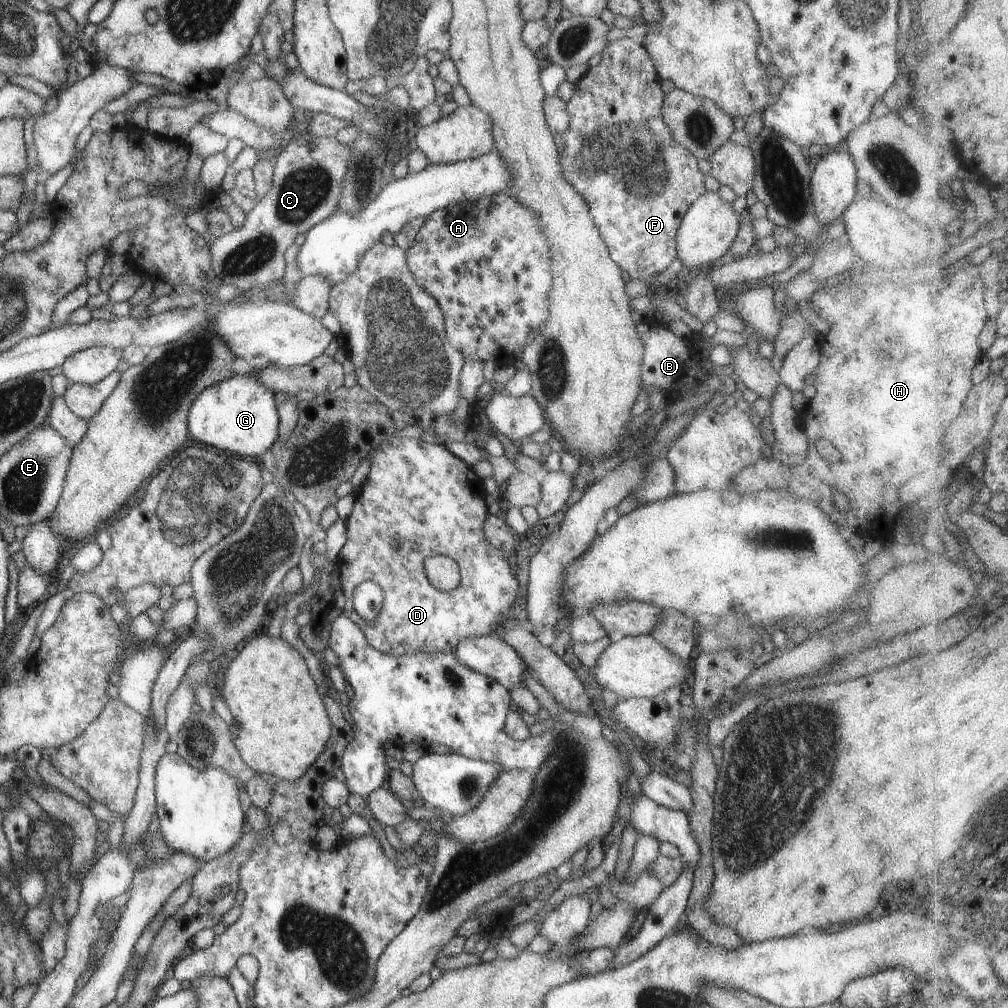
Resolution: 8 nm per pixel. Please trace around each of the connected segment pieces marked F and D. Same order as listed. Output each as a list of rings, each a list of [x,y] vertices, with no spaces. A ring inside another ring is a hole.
[[[622,38],[620,40],[610,41],[608,46],[602,52],[602,61],[594,67],[590,67],[585,75],[582,75],[574,84],[574,94],[567,102],[566,112],[570,115],[570,124],[562,134],[564,141],[564,150],[559,151],[560,166],[562,166],[562,176],[566,182],[570,182],[574,186],[574,190],[584,197],[586,206],[590,209],[590,216],[594,220],[594,224],[598,227],[598,232],[602,235],[602,240],[608,245],[610,256],[622,271],[628,272],[632,279],[640,279],[647,281],[652,275],[661,273],[667,266],[670,266],[678,257],[676,248],[676,232],[680,228],[680,224],[686,211],[690,205],[702,194],[705,193],[704,176],[698,169],[698,159],[692,156],[682,144],[678,144],[672,136],[672,130],[668,128],[668,124],[662,118],[662,104],[664,100],[664,92],[662,92],[661,78],[658,76],[654,68],[654,62],[650,58],[650,54],[644,48],[640,39]]]
[[[390,436],[387,441],[377,447],[373,452],[370,452],[371,465],[370,471],[361,484],[359,494],[355,497],[354,506],[350,516],[345,520],[347,526],[347,541],[342,550],[340,550],[340,558],[337,563],[337,572],[340,575],[340,582],[342,583],[342,590],[345,596],[345,607],[343,614],[350,620],[353,620],[364,633],[368,644],[383,653],[388,653],[390,656],[406,656],[406,654],[414,654],[414,652],[455,652],[458,642],[464,638],[474,638],[474,636],[486,636],[492,634],[498,629],[500,624],[503,624],[507,617],[511,617],[511,608],[514,605],[518,594],[518,580],[512,574],[510,565],[508,564],[507,553],[494,546],[488,544],[488,540],[484,538],[483,522],[488,516],[488,508],[486,506],[486,495],[483,480],[476,475],[472,466],[468,465],[464,460],[456,457],[451,453],[444,444],[431,444],[422,439]],[[397,541],[399,546],[394,548],[393,542]],[[436,555],[442,555],[451,558],[458,564],[461,579],[460,584],[456,588],[444,592],[434,588],[428,576],[426,576],[426,569],[424,562],[426,558]],[[364,581],[372,581],[378,583],[378,586],[384,591],[384,602],[382,602],[382,610],[376,616],[374,622],[368,622],[360,616],[353,607],[353,589],[358,583]]]

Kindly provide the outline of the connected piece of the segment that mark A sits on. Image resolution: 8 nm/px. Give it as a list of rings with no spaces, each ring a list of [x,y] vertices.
[[[505,191],[490,194],[488,197],[481,197],[476,202],[458,202],[458,204],[450,204],[442,209],[435,210],[426,217],[424,224],[419,228],[415,235],[412,246],[405,251],[408,261],[408,268],[416,280],[416,284],[436,299],[440,310],[444,313],[444,322],[446,325],[446,338],[448,344],[454,346],[464,360],[474,360],[474,362],[487,362],[488,360],[502,361],[504,358],[509,362],[515,358],[515,353],[521,352],[526,348],[526,344],[530,340],[534,340],[536,330],[542,328],[542,324],[548,321],[548,313],[550,312],[550,300],[548,294],[552,290],[552,272],[550,272],[550,246],[548,246],[548,238],[542,232],[542,222],[540,218],[534,214],[534,210],[522,206],[516,198],[512,198]]]

